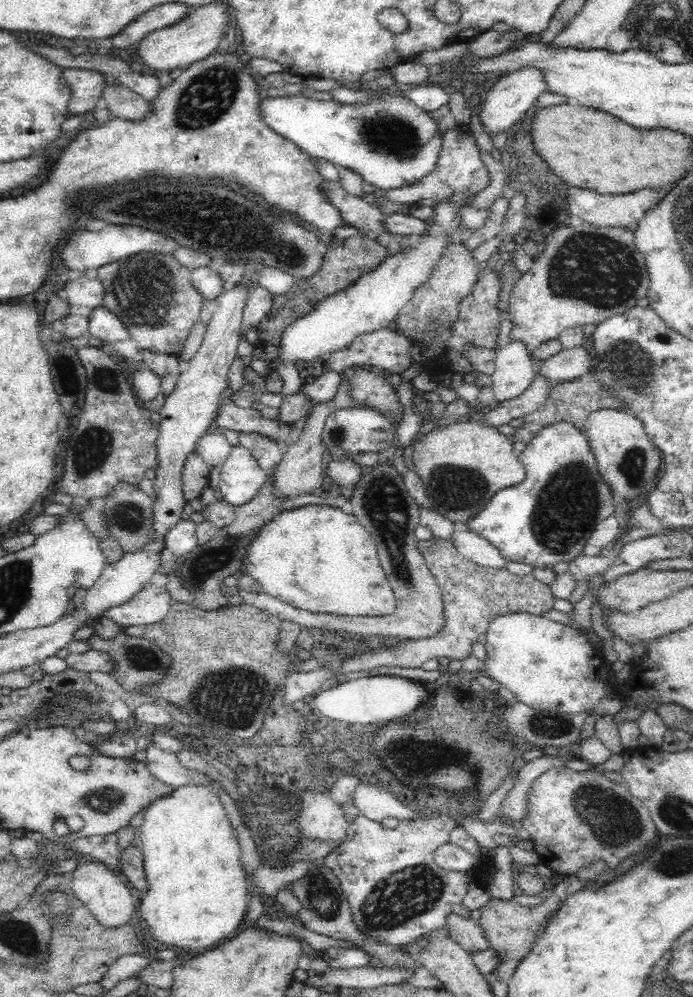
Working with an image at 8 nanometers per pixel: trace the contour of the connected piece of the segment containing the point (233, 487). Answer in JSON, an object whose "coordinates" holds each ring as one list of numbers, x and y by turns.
{"coordinates":[[240,445,232,447,220,467,218,497,233,507,250,502,269,481,269,473]]}

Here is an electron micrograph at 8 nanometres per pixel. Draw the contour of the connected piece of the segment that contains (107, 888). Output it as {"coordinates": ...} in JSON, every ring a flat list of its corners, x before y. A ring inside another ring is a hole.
{"coordinates":[[80,861,79,866,73,872,70,882,71,889,75,897,84,903,84,906,94,919,98,921,100,927,104,929,119,929,120,927,130,925,135,920,134,899,128,884,122,883,119,877,110,873,109,869,100,862,83,863]]}

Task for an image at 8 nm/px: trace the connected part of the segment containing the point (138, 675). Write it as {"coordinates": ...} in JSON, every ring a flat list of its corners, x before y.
{"coordinates":[[124,630,116,638,102,638,98,634,93,634,90,638,82,640,82,643,88,649,106,653,108,659,112,661,112,666,110,666,110,670,106,670,106,673,110,674,127,691,132,690,132,688,138,688,138,686,144,686,148,682,158,680,162,676,164,668,170,662,170,657,162,653,154,643,144,638,132,637,126,634]]}

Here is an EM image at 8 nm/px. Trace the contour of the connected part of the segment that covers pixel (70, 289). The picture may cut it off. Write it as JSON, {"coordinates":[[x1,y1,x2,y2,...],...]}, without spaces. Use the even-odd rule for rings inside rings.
{"coordinates":[[76,277,64,286,64,290,66,292,62,292,62,294,64,294,70,307,88,306,88,308,96,308,102,304,104,298,104,287,100,279,90,280,86,277]]}

